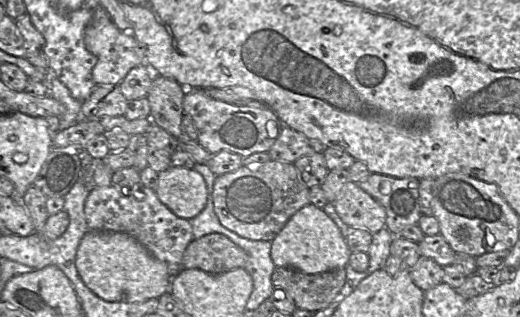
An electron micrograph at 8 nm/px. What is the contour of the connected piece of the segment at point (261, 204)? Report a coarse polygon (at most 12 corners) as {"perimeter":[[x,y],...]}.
{"perimeter":[[293,163],[218,175],[215,213],[246,239],[272,242],[310,204]]}

